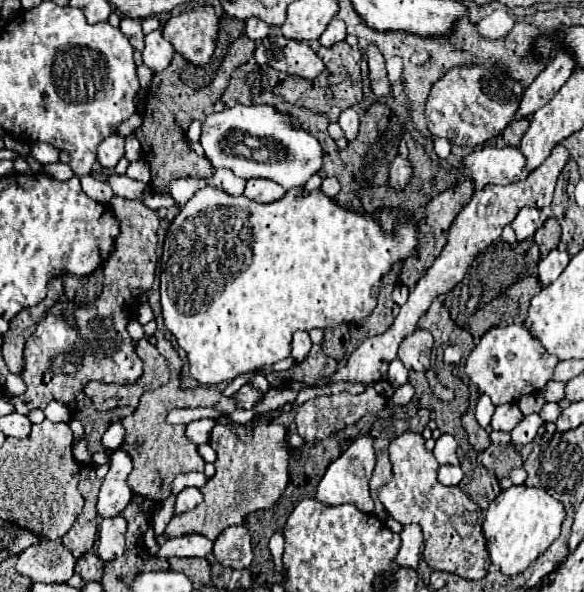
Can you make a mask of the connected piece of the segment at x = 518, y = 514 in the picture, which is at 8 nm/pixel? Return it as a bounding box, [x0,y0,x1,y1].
[483,484,565,576]

